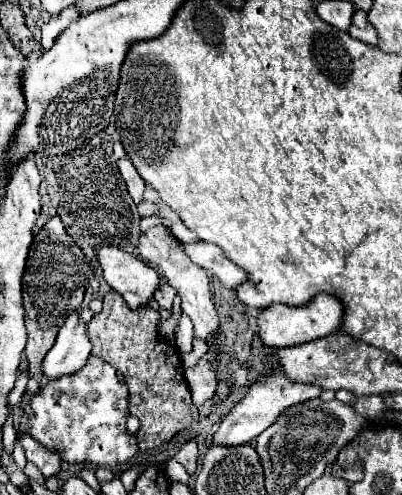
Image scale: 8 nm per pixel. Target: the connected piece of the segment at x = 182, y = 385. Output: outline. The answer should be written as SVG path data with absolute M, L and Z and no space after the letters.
M110 291L104 297L104 309L88 323L88 335L94 345L92 355L102 357L122 373L128 385L128 409L140 419L136 431L140 449L154 449L170 441L190 421L198 419L198 409L190 399L178 349L170 339L158 333L160 313L146 309L130 309L122 295Z

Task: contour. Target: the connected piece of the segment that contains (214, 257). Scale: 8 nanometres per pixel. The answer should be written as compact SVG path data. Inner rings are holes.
M188 243L184 245L186 255L200 267L204 267L210 275L214 275L224 289L234 291L238 285L248 281L246 271L234 265L218 245L214 243Z

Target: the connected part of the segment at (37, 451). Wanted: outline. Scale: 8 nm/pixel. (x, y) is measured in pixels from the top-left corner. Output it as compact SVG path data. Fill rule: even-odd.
M20 437L20 443L26 451L26 459L40 469L44 479L50 479L54 473L60 471L62 459L58 457L58 453L50 453L50 449L42 449L42 445L38 445L38 441L34 441L32 437Z

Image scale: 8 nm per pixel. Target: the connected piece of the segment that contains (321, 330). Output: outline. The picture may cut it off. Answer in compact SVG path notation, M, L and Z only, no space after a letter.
M318 293L314 299L310 299L306 305L300 305L300 307L290 307L282 303L266 307L258 317L258 333L262 343L268 347L302 345L302 343L310 343L314 339L326 337L330 333L338 333L342 315L344 315L344 305L338 297L328 293Z

